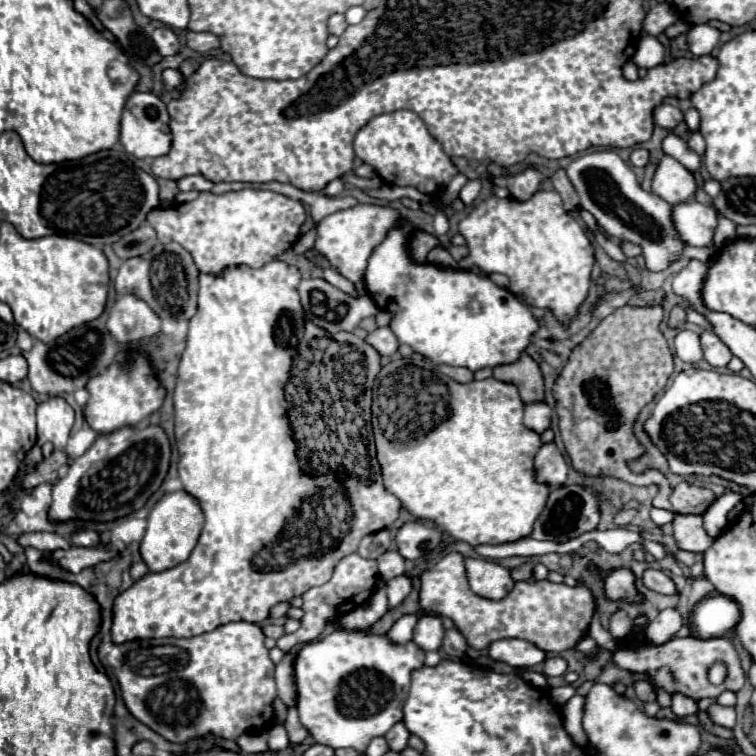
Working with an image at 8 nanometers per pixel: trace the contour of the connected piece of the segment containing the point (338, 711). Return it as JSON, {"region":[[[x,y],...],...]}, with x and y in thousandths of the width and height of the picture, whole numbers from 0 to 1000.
{"region":[[[503,766],[487,806],[471,803],[451,813],[448,823],[446,819],[447,832],[397,858],[392,869],[392,938],[418,983],[439,991],[466,988],[481,996],[495,975],[511,972],[521,956],[532,954],[542,896],[548,885],[561,882],[561,861],[548,851],[526,853],[511,840],[489,837],[489,829],[516,806],[511,771]]]}

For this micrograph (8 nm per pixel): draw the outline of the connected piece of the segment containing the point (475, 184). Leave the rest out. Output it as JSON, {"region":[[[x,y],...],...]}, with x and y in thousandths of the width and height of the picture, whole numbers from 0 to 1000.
{"region":[[[627,237],[627,239],[619,239],[619,242],[611,247],[608,263],[611,263],[611,269],[614,269],[616,274],[622,274],[622,271],[627,269],[627,263],[632,261],[632,255],[635,255],[635,239]]]}

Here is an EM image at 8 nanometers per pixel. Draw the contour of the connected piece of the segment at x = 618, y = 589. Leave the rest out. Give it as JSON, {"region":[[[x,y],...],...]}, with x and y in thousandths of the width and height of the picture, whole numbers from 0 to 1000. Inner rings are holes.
{"region":[[[825,753],[810,755],[802,763],[799,776],[802,776],[802,787],[807,792],[828,792],[828,795],[847,795],[849,792],[847,787],[841,787],[839,761],[833,755],[825,755]]]}

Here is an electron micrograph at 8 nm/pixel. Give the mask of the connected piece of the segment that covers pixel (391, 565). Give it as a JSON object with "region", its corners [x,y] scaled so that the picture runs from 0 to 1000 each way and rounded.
{"region":[[[513,729],[513,731],[505,731],[500,739],[500,755],[503,755],[503,763],[508,769],[516,769],[519,763],[526,763],[526,761],[534,761],[534,737],[526,731],[526,729]]]}

